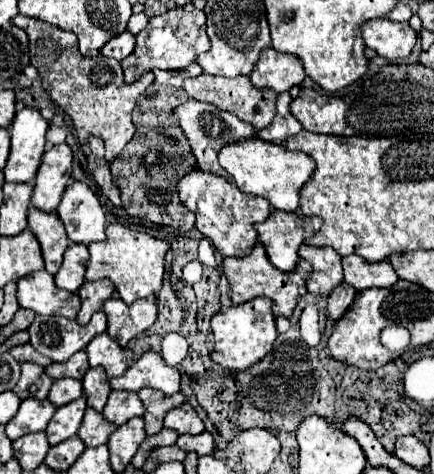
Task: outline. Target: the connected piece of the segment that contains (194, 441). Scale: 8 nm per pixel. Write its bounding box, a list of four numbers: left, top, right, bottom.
[177,430,213,456]

